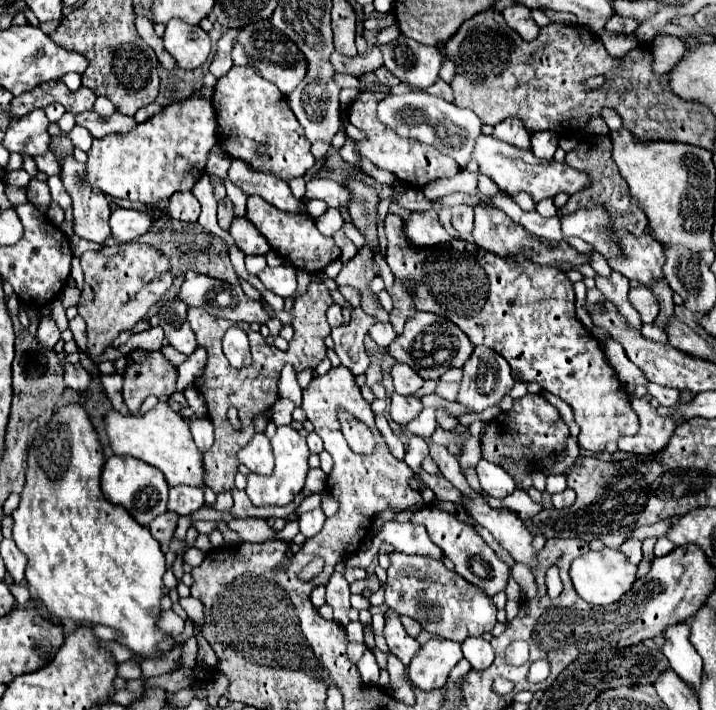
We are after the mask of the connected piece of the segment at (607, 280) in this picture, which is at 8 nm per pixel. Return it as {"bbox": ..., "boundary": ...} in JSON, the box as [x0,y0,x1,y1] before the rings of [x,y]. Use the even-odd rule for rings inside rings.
{"bbox":[596,271,642,329],"boundary":[[[612,271],[608,277],[596,277],[596,287],[604,293],[606,299],[610,299],[618,307],[618,311],[628,319],[628,323],[634,329],[642,327],[642,321],[638,319],[638,311],[628,301],[630,281],[622,273]]]}

